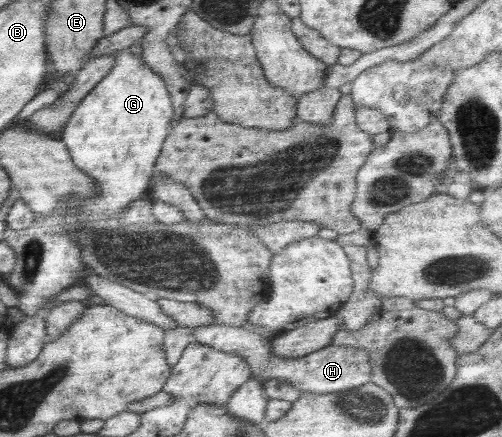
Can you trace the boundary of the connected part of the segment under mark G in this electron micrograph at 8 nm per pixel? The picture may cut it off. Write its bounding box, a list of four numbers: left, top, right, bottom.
[59,49,173,224]

